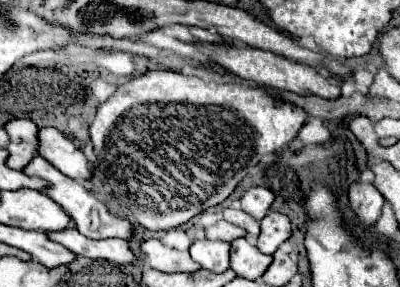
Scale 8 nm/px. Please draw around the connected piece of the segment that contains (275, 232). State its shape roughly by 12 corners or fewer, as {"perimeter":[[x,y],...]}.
{"perimeter":[[269,212],[261,220],[257,248],[273,254],[291,236],[285,214]]}

